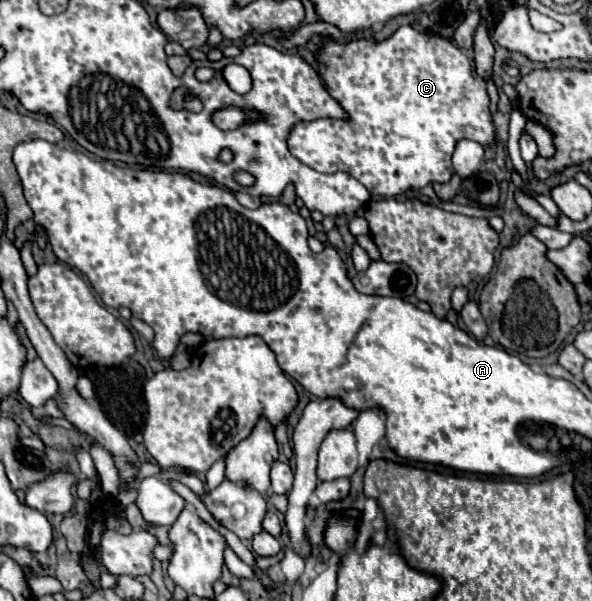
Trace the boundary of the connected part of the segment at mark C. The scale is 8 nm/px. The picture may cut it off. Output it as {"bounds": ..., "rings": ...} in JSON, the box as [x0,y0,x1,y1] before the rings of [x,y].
{"bounds":[288,25,494,197],"rings":[[[404,25],[382,43],[326,41],[318,61],[324,65],[322,71],[330,95],[348,111],[348,119],[300,121],[288,135],[288,149],[304,165],[320,173],[344,171],[356,177],[370,195],[394,197],[408,189],[422,189],[428,183],[450,181],[450,159],[454,145],[460,139],[472,139],[484,147],[494,141],[486,81],[474,75],[470,59],[456,45],[434,33],[420,33],[410,25]]]}

